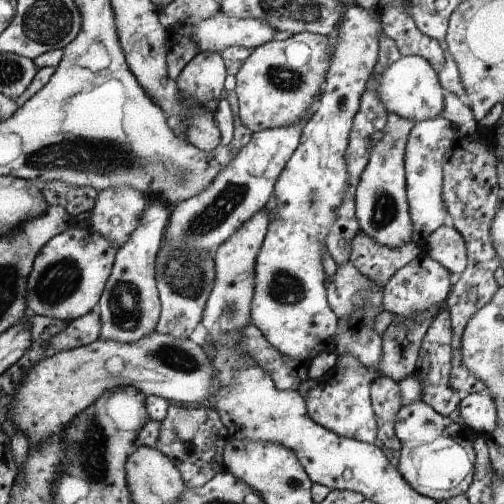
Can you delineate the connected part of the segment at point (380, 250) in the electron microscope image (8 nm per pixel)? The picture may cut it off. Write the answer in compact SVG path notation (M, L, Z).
M360 231L353 239L349 263L376 286L384 288L400 268L416 259L419 254L420 248L413 241L400 249L389 248Z

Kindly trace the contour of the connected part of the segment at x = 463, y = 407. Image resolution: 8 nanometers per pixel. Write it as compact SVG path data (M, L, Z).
M486 392L463 395L457 410L466 427L481 432L486 438L497 429L497 404Z

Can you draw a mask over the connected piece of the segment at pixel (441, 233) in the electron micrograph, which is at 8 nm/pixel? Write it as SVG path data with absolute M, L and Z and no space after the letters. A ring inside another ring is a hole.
M443 225L427 237L428 256L441 263L453 273L465 273L466 248L465 238L452 226Z

